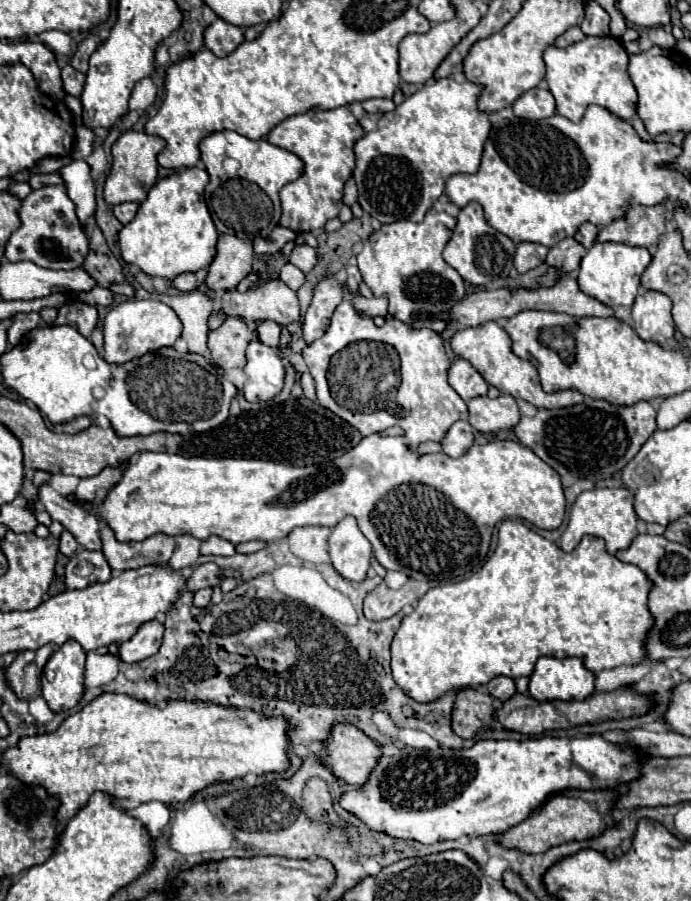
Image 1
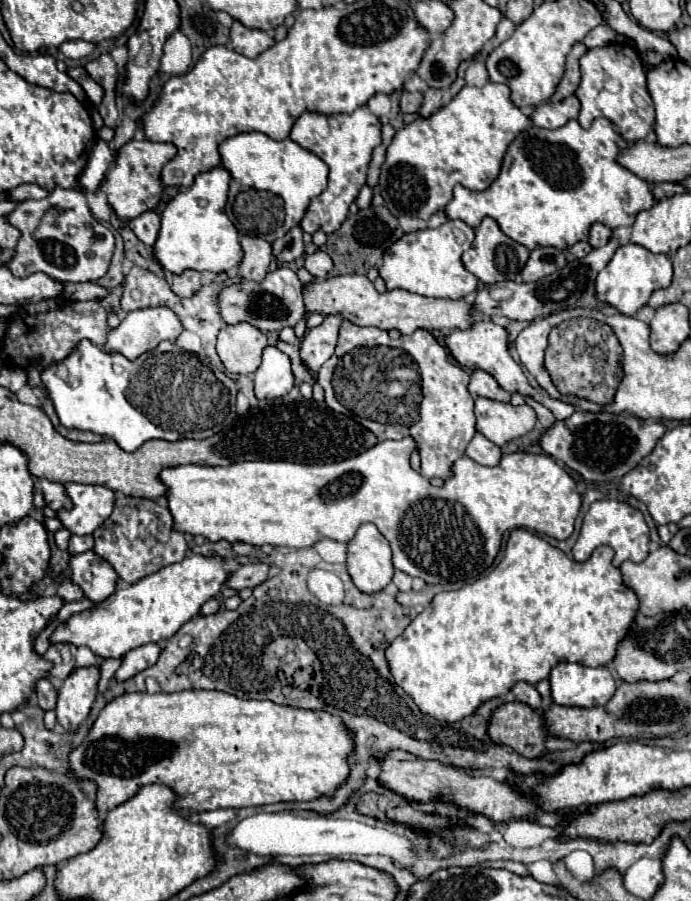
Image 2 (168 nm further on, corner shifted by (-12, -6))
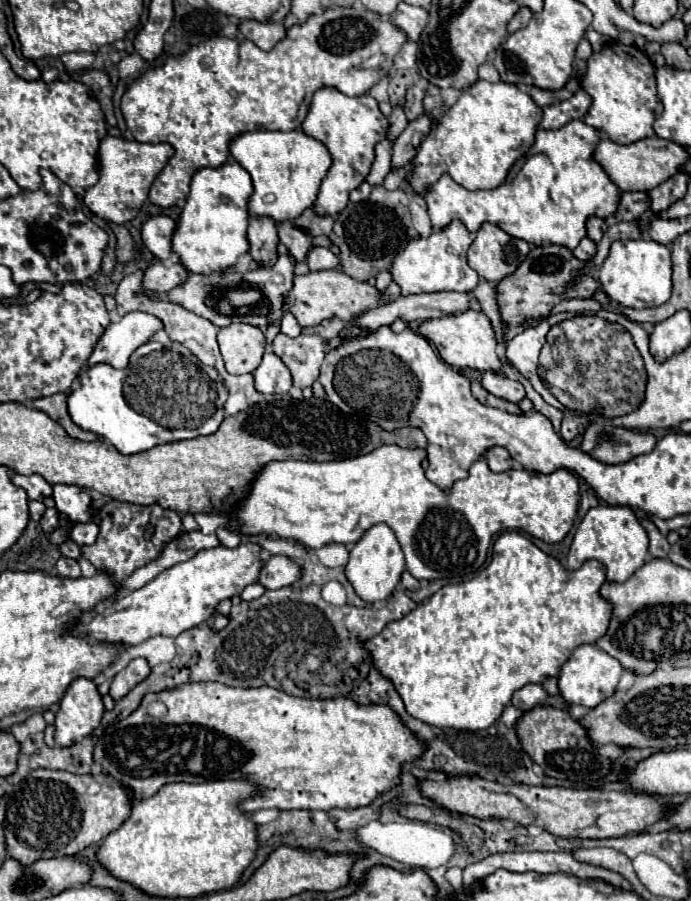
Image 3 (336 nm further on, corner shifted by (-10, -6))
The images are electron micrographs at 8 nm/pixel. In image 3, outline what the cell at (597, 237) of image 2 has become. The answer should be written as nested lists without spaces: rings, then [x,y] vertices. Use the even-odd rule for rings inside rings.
[[[590,217],[588,223],[586,223],[586,229],[588,229],[588,237],[590,237],[594,243],[598,243],[598,241],[602,239],[602,235],[606,233],[608,223],[606,223],[604,219],[600,219],[600,217]]]

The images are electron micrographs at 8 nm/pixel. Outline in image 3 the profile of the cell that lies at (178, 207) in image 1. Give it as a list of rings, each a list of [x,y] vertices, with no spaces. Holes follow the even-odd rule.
[[[228,161],[216,169],[198,169],[190,183],[190,195],[176,221],[172,235],[172,251],[180,257],[188,273],[224,271],[248,251],[246,203],[252,193],[252,179],[236,161]]]

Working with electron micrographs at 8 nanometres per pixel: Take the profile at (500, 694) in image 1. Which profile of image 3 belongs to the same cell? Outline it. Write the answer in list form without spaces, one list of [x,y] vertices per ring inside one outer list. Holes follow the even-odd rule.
[[[524,685],[512,695],[512,705],[520,711],[528,711],[532,707],[538,707],[546,701],[548,693],[542,689],[542,685]]]

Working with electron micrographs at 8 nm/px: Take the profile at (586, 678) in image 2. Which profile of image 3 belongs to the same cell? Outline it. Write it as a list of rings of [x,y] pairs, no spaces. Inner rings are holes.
[[[580,645],[572,653],[570,661],[566,661],[566,665],[562,667],[562,671],[558,675],[558,689],[568,705],[584,705],[584,707],[592,709],[616,691],[622,671],[624,671],[624,667],[620,665],[620,661],[610,657],[596,645]]]

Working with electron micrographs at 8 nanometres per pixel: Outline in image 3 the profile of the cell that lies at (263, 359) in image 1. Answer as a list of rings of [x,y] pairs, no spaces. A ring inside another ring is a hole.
[[[266,351],[260,367],[254,371],[254,383],[260,393],[286,393],[292,387],[292,375],[278,355]]]

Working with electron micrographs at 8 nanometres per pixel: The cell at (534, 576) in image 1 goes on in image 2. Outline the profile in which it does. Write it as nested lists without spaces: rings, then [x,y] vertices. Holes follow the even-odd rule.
[[[512,529],[510,539],[506,543],[504,557],[490,571],[490,575],[486,575],[486,577],[482,577],[482,579],[478,579],[478,581],[474,581],[470,585],[464,585],[464,587],[460,587],[456,591],[438,593],[432,599],[432,603],[420,615],[416,615],[416,619],[406,627],[406,631],[400,637],[396,637],[396,641],[392,641],[392,645],[388,645],[386,657],[388,657],[388,667],[390,667],[390,673],[392,673],[394,681],[412,697],[412,701],[418,705],[418,709],[424,715],[430,715],[432,719],[442,721],[442,723],[456,723],[456,721],[462,721],[464,717],[472,715],[484,701],[508,693],[508,689],[512,689],[512,685],[516,685],[518,681],[526,681],[526,683],[536,685],[538,681],[548,679],[548,675],[550,675],[550,671],[552,671],[552,667],[556,663],[568,661],[568,663],[580,663],[580,665],[588,665],[588,667],[608,665],[612,661],[614,653],[616,653],[618,641],[626,635],[628,627],[632,625],[632,621],[634,621],[634,617],[638,613],[638,597],[628,587],[622,585],[620,569],[616,569],[612,565],[612,557],[614,557],[614,551],[604,545],[604,547],[598,547],[588,561],[578,563],[578,561],[566,557],[560,549],[548,545],[542,537],[530,533],[528,529]]]

